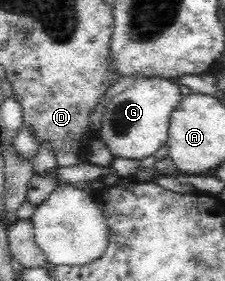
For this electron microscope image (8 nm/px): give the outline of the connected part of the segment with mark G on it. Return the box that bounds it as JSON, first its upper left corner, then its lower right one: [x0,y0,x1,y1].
[100,77,183,160]

